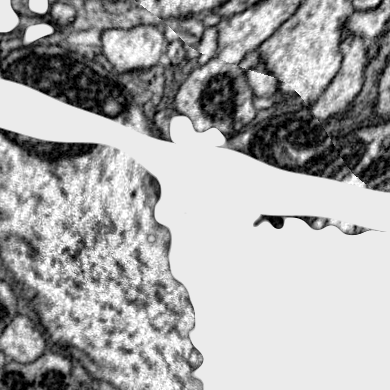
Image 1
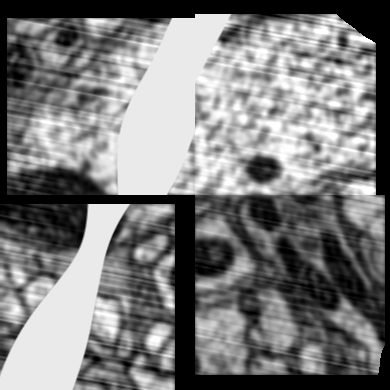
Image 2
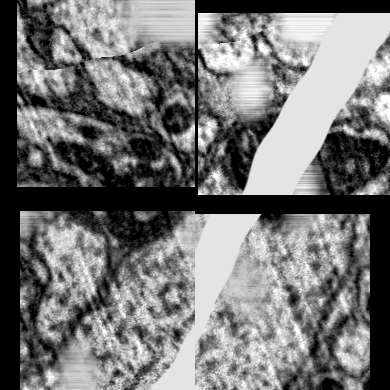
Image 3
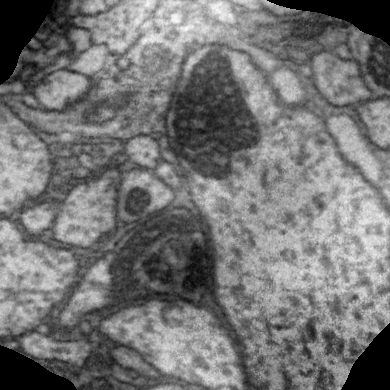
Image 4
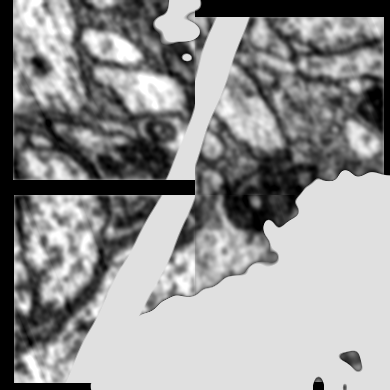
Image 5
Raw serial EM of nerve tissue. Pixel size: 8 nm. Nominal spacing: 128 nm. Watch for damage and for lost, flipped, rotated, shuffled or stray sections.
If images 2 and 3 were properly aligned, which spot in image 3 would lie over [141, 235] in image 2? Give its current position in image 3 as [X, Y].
[217, 145]

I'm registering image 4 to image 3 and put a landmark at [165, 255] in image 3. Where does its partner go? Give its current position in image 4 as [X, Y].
[228, 262]

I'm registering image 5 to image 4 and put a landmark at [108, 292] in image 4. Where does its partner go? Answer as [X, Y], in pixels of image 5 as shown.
[67, 146]

